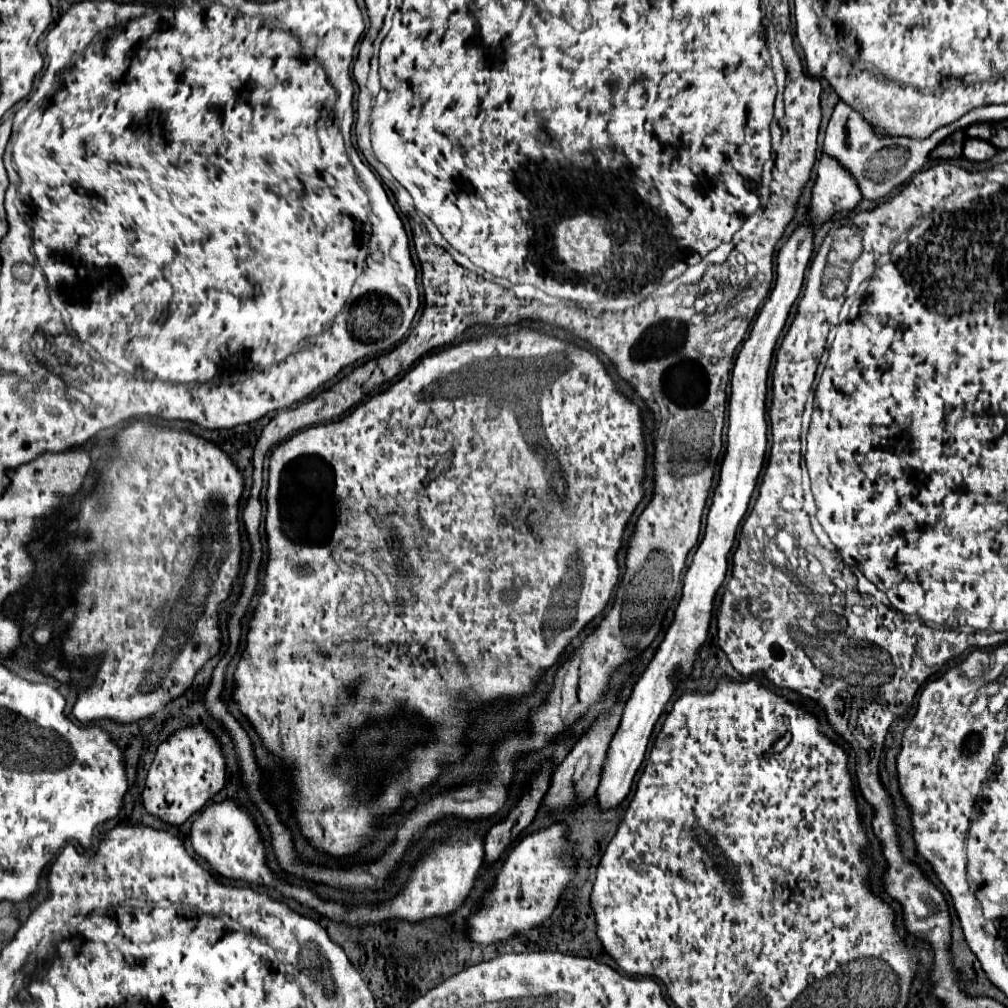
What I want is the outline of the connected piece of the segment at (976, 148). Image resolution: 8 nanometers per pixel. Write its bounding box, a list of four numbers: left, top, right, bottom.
[963,139,997,163]

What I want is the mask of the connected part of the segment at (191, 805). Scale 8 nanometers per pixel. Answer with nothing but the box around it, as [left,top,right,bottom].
[143,725,225,825]

